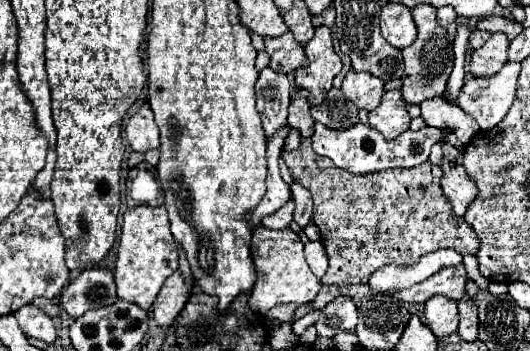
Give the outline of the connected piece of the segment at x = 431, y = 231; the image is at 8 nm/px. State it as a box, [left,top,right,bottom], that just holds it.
[283,139,479,285]

